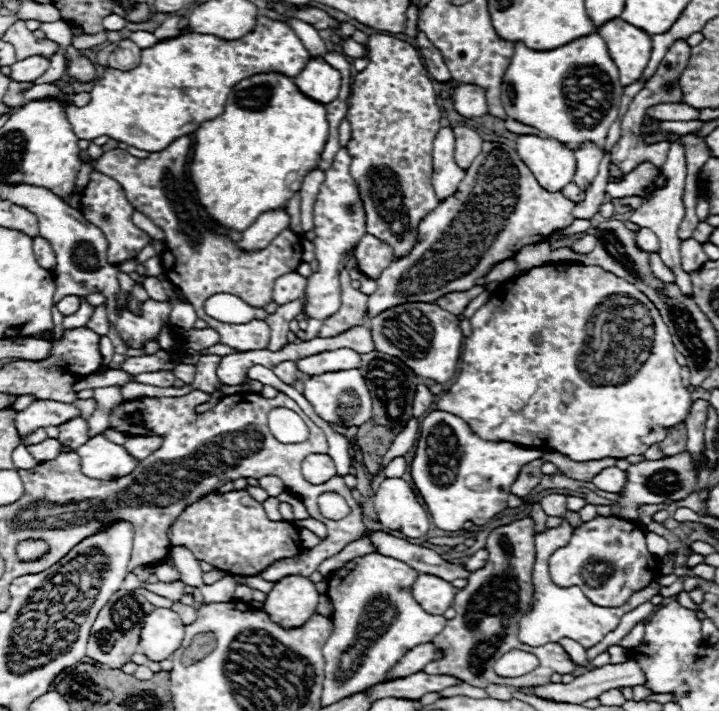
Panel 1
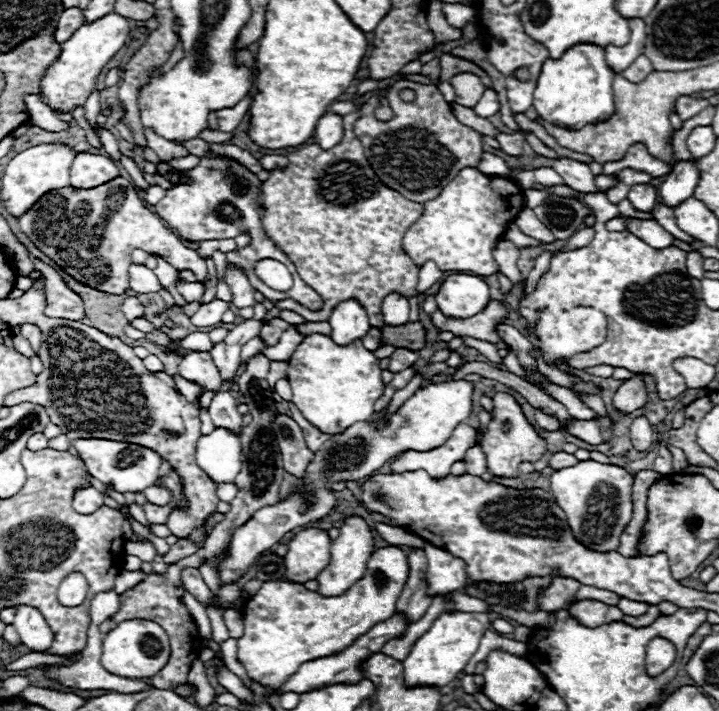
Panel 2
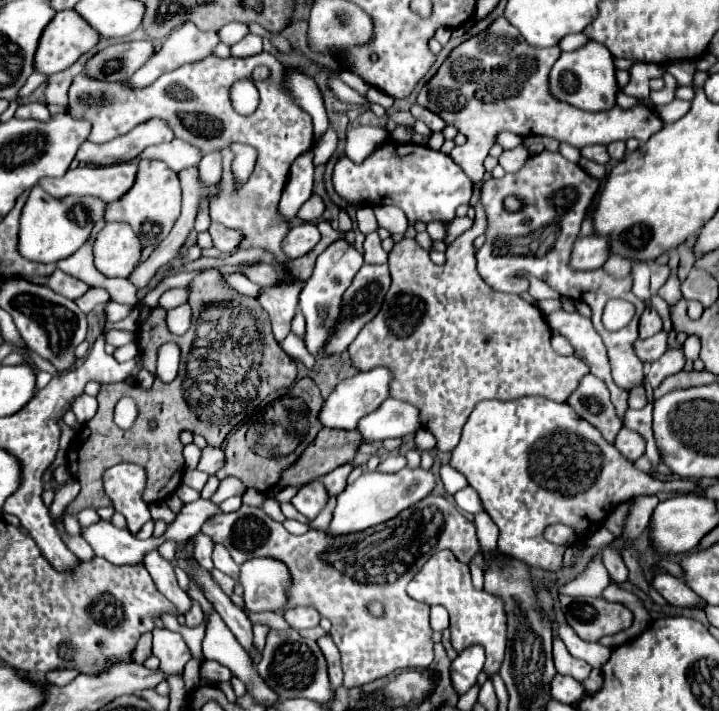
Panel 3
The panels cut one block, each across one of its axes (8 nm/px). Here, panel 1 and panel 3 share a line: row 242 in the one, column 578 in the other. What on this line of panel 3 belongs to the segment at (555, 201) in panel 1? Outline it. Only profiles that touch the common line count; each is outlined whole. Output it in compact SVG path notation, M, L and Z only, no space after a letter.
M522 396L522 398L516 398L516 400L506 400L506 402L504 402L504 400L484 400L484 402L480 402L480 404L474 408L474 412L470 414L470 418L468 418L464 430L462 430L460 444L452 450L450 466L456 468L460 474L464 474L466 480L468 480L468 484L480 494L480 500L482 500L482 504L484 504L484 512L492 518L492 522L494 522L494 524L498 526L498 530L500 530L498 550L500 550L502 554L510 554L510 556L514 556L514 558L524 560L524 562L530 564L530 566L540 566L540 568L544 568L544 570L558 570L558 568L562 566L562 556L564 556L564 550L566 550L564 546L556 546L556 544L552 544L552 542L548 542L548 540L544 538L544 528L546 528L546 526L560 522L560 524L574 526L576 532L578 532L578 536L588 536L590 532L594 532L594 530L598 530L598 528L602 526L604 518L608 516L608 512L610 512L616 504L622 504L622 502L632 500L632 498L636 498L636 496L648 496L648 494L658 494L658 492L672 492L672 490L676 490L676 492L690 492L690 490L694 490L694 482L690 482L690 480L662 482L662 480L654 478L652 474L640 472L640 470L634 466L634 462L630 462L628 458L624 458L624 456L616 450L614 444L606 442L606 440L602 438L602 434L600 434L594 426L590 426L590 422L586 422L584 418L580 418L580 416L572 410L570 404L566 404L566 402L554 402L554 400L548 400L548 398L542 398L542 396Z

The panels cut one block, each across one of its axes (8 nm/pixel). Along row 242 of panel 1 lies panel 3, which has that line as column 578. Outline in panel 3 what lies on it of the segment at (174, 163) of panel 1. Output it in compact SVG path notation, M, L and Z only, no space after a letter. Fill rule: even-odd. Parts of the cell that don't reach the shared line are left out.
M546 150L538 156L530 156L518 174L506 174L500 180L490 178L484 182L480 202L488 214L488 230L484 246L476 252L477 270L484 282L498 292L526 292L530 282L516 276L520 270L526 270L532 276L544 280L560 296L586 302L592 308L592 322L596 324L596 332L602 336L608 350L614 382L624 390L632 390L644 380L642 362L636 358L636 354L632 354L632 342L638 338L638 320L646 308L646 304L632 294L632 274L614 278L602 268L580 272L572 270L570 266L572 246L580 234L582 220L586 218L598 188L600 182L584 172L578 164L572 164L564 156ZM612 298L622 298L636 306L636 314L630 324L618 332L610 332L602 326L602 310Z

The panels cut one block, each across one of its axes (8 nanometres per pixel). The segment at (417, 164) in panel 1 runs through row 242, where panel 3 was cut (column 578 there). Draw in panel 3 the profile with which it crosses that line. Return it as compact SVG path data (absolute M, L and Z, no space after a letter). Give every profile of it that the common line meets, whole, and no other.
M588 374L572 398L568 398L568 404L576 410L576 414L580 414L580 418L596 426L608 442L616 440L616 434L622 428L622 420L616 414L616 408L610 402L610 392L604 382L600 382L600 378Z

